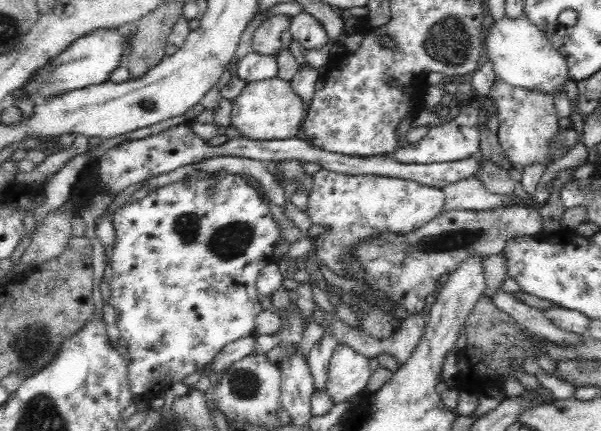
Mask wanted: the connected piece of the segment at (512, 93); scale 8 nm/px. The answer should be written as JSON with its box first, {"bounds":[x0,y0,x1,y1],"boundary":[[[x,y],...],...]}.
{"bounds":[486,78,568,167],"boundary":[[[496,78],[491,93],[486,98],[492,98],[496,104],[499,121],[497,140],[512,167],[515,165],[530,167],[536,163],[548,167],[568,153],[568,147],[565,147],[565,150],[556,150],[554,144],[556,137],[560,135],[561,127],[558,121],[561,117],[556,110],[552,94],[512,87]]]}

